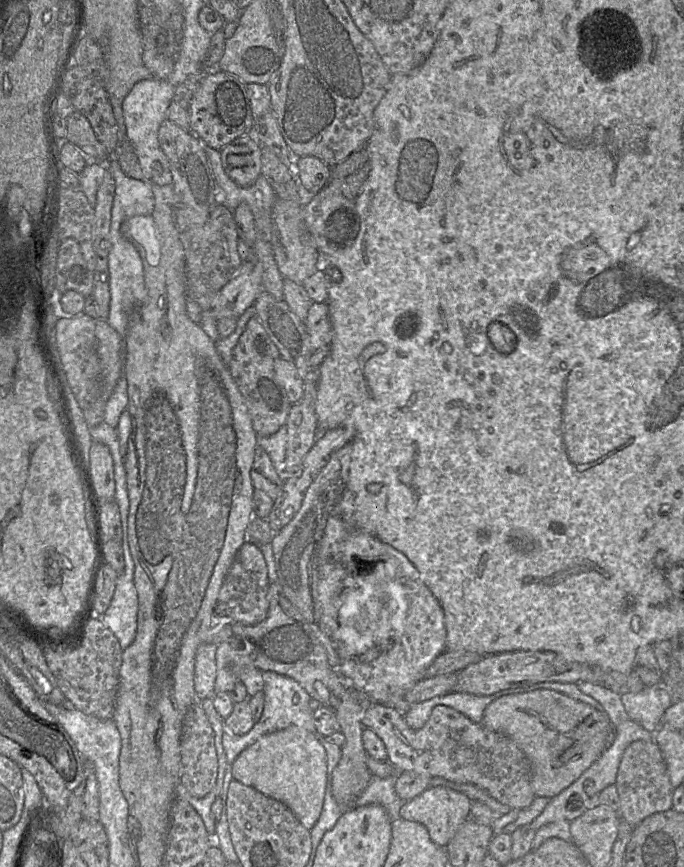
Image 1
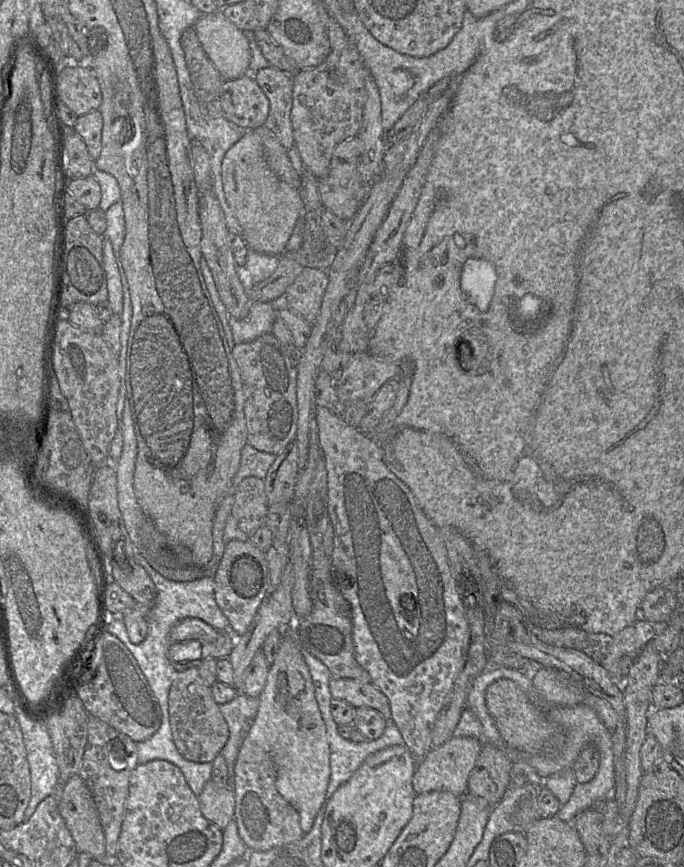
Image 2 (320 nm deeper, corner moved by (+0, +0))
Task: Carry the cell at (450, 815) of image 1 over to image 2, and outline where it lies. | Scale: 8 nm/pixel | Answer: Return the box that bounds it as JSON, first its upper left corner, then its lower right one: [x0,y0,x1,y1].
[412,737,481,797]

